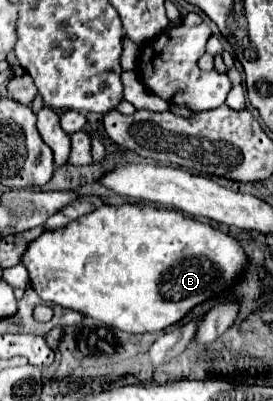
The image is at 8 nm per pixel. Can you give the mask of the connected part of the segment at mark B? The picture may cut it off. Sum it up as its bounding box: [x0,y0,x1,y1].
[19,203,247,333]

